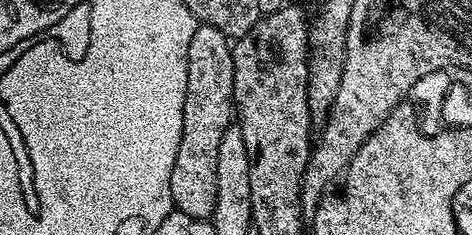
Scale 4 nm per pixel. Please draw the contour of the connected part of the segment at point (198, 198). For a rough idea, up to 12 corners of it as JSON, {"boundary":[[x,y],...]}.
{"boundary":[[189,39],[172,206],[210,218],[233,125],[232,42]]}

